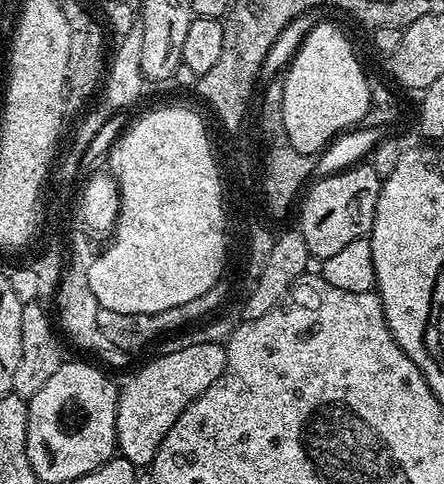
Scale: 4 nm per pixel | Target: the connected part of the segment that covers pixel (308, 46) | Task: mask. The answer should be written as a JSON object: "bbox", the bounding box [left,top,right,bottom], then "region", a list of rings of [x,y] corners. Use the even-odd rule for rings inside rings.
{"bbox":[282,24,373,156],"region":[[[316,24],[308,32],[304,45],[296,52],[288,73],[282,76],[284,81],[284,97],[282,98],[282,114],[284,129],[290,138],[290,146],[302,154],[312,156],[320,154],[341,133],[359,125],[364,115],[369,115],[373,107],[370,80],[364,77],[364,68],[352,49],[352,44],[332,24]]]}

